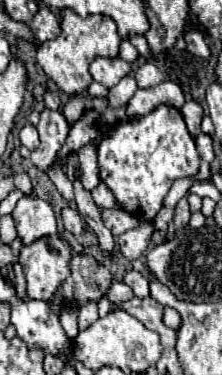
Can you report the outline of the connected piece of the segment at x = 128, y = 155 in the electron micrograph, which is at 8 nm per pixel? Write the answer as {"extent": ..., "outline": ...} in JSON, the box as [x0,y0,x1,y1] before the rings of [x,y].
{"extent":[53,105,201,221],"outline":[[[159,105],[145,117],[121,119],[111,125],[101,123],[97,111],[87,111],[71,125],[67,141],[59,149],[53,167],[89,143],[97,145],[101,181],[113,191],[117,203],[141,221],[153,221],[171,185],[177,179],[193,177],[201,163],[195,141],[189,135],[181,113],[169,105]]]}

